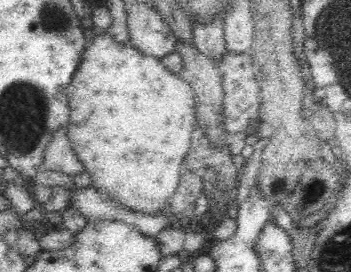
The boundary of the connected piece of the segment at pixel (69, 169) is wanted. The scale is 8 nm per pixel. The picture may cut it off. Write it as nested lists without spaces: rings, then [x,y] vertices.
[[[66,127],[60,128],[46,146],[41,169],[61,172],[72,177],[85,173],[83,163],[77,158],[68,139]]]

